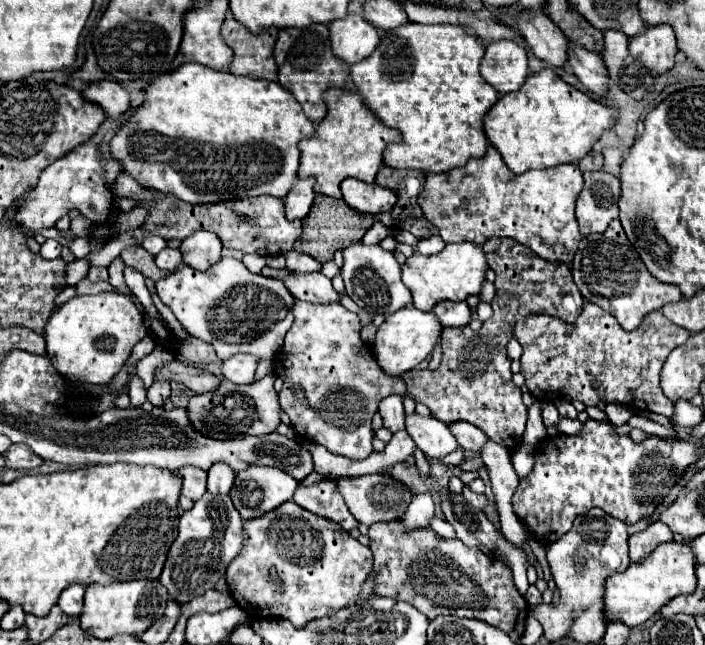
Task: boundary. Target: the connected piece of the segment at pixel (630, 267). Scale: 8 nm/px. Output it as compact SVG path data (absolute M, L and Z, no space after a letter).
M613 220L613 224L609 224L603 234L589 234L581 240L579 250L571 262L571 274L581 296L613 314L623 330L635 330L645 314L683 298L677 286L663 284L649 274L635 248L629 244L619 220Z

